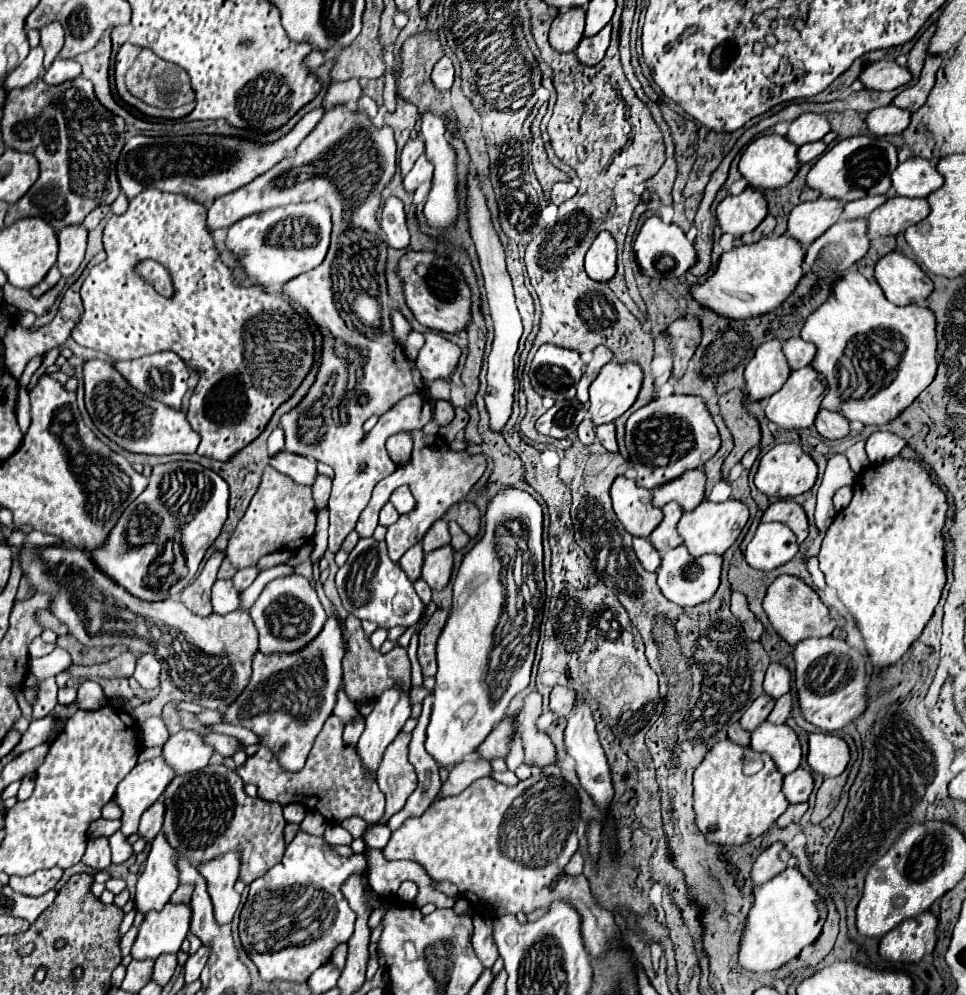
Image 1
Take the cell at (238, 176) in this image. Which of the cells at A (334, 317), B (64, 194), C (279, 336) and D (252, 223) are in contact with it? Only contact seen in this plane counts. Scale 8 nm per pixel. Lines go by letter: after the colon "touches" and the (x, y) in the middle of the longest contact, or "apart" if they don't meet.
A: touches (273, 166)
B: touches (117, 164)
C: touches (170, 192)
D: apart

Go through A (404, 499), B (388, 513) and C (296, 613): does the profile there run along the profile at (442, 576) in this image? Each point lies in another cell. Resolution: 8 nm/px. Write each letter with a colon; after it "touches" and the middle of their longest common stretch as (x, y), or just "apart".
A: apart
B: apart
C: apart

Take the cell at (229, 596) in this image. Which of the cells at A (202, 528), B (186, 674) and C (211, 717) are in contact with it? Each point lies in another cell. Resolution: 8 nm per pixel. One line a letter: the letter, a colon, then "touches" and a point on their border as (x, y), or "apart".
A: apart
B: touches (226, 613)
C: apart

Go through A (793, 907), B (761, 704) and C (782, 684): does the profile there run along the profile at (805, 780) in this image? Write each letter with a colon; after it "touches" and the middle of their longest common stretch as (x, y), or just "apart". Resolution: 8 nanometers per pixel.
A: apart
B: apart
C: apart

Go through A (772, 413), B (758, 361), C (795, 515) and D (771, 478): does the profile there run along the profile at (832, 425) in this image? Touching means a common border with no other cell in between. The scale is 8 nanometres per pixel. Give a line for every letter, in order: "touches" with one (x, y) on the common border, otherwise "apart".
A: touches (815, 416)
B: apart
C: apart
D: apart

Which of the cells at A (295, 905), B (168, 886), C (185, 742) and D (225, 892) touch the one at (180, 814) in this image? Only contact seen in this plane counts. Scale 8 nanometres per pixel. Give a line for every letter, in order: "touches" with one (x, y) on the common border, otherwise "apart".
A: touches (271, 866)
B: touches (169, 844)
C: touches (192, 771)
D: touches (222, 856)

